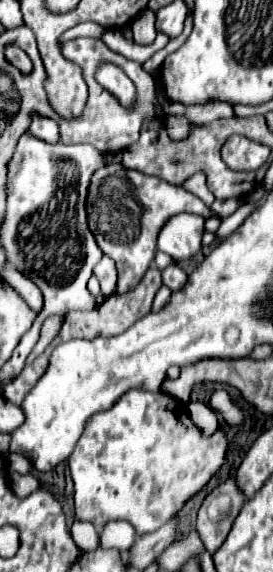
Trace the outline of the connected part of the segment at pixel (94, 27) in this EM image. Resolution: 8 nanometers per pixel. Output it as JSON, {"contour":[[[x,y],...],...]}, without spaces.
{"contour":[[[83,22],[83,24],[79,24],[79,26],[71,28],[71,30],[67,30],[67,32],[63,34],[63,40],[67,42],[67,40],[75,40],[75,38],[79,38],[79,36],[87,36],[87,38],[101,38],[101,36],[103,36],[103,32],[105,32],[105,26],[95,24],[95,22]]]}

